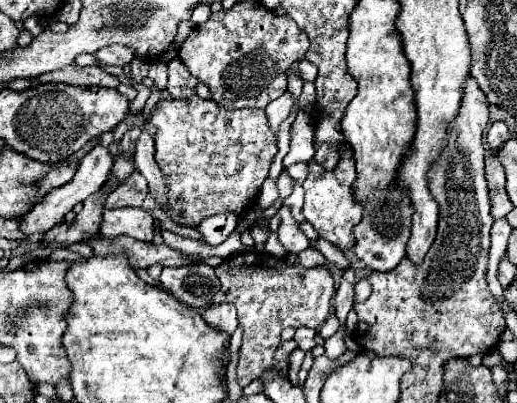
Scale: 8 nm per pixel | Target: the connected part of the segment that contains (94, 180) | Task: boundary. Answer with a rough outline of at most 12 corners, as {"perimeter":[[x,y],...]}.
{"perimeter":[[103,146],[83,156],[71,182],[19,220],[25,236],[61,224],[77,202],[107,180],[113,156]]}

